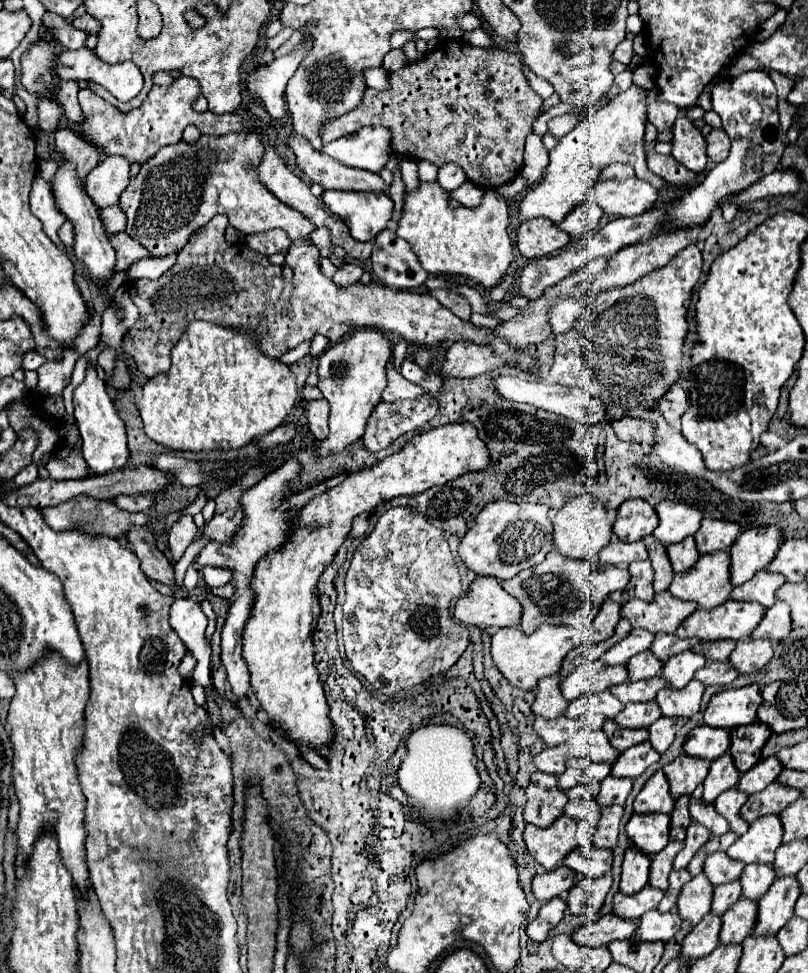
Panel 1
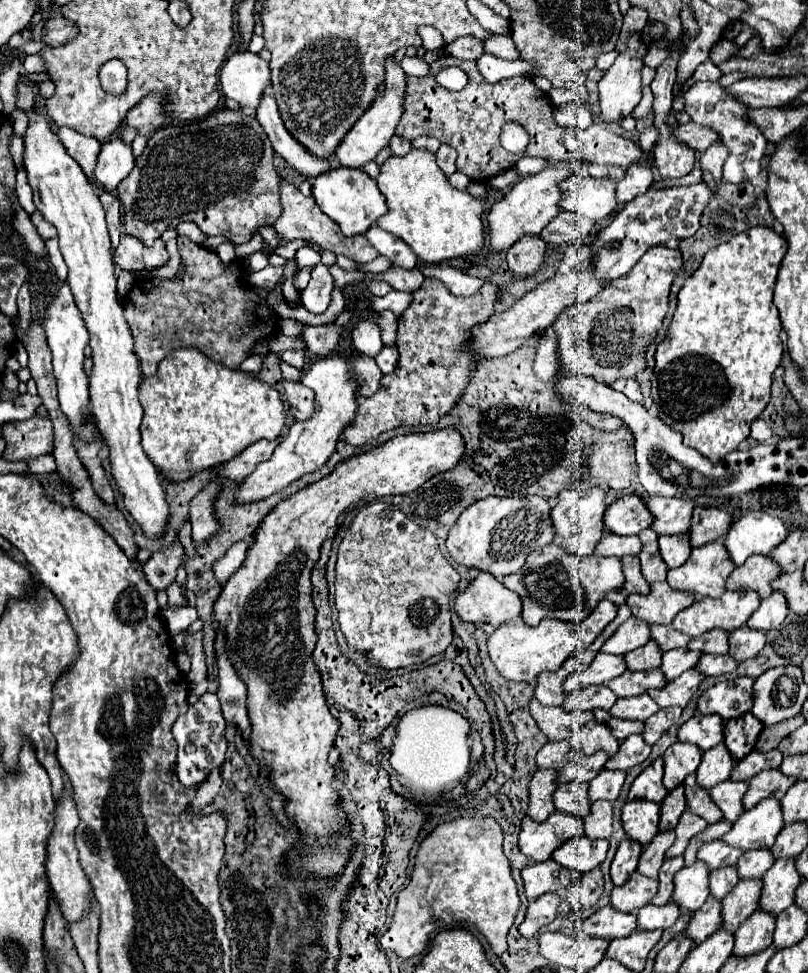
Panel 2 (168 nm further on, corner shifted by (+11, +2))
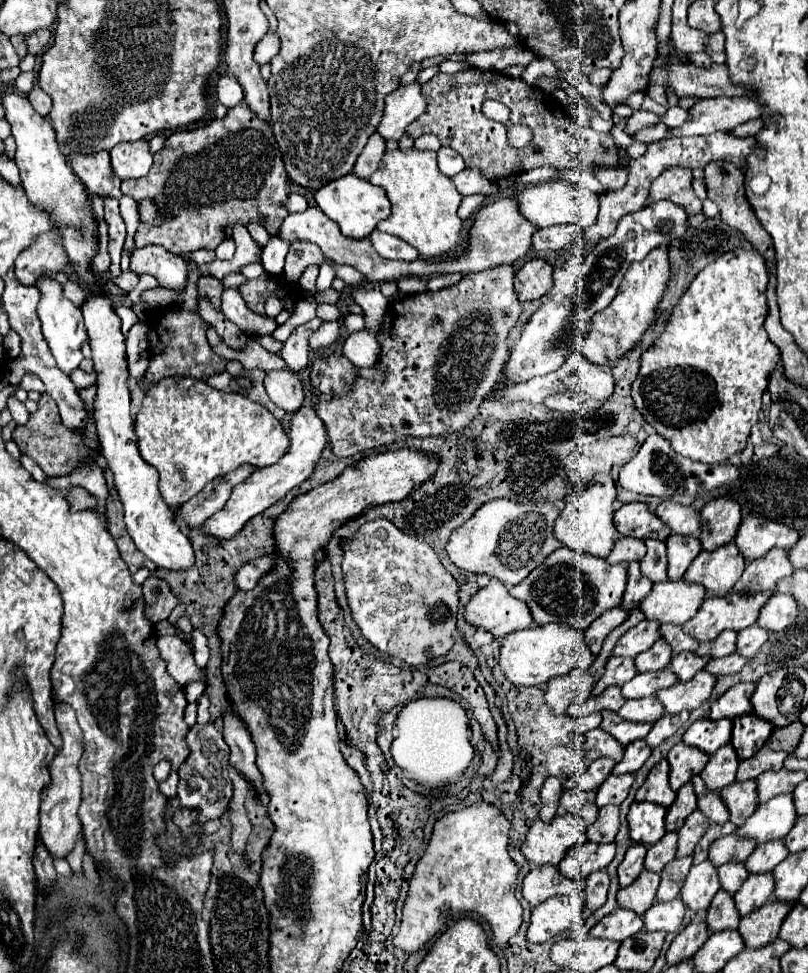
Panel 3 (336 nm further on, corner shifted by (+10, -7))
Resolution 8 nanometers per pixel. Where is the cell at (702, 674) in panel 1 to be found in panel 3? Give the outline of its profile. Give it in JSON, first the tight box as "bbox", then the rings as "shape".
{"bbox":[706,654,748,678],"shape":[[[730,654],[730,656],[724,656],[724,658],[710,658],[710,662],[706,664],[706,672],[710,672],[716,678],[720,678],[720,676],[740,672],[746,662],[748,660],[738,656],[738,654]]]}

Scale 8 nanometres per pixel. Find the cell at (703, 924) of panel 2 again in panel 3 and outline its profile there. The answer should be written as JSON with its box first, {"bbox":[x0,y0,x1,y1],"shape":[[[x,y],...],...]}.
{"bbox":[706,890,740,932],"shape":[[[720,890],[706,914],[706,926],[710,932],[722,932],[722,930],[734,930],[738,928],[740,916],[738,910],[734,906],[734,900],[730,894],[724,894],[724,890]]]}

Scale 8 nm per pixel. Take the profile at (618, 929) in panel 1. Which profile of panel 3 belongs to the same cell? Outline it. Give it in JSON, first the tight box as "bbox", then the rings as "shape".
{"bbox":[590,910,644,942],"shape":[[[614,910],[612,914],[604,916],[592,930],[590,936],[592,938],[606,938],[606,940],[616,940],[616,942],[624,942],[626,938],[638,934],[642,930],[644,922],[638,914],[630,912],[630,910]]]}

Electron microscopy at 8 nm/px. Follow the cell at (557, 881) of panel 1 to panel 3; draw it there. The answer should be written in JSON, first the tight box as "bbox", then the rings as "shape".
{"bbox":[522,866,578,904],"shape":[[[536,866],[532,868],[526,878],[524,878],[524,886],[522,886],[522,896],[532,904],[540,904],[552,896],[560,896],[560,894],[572,894],[576,892],[578,884],[570,878],[564,878],[556,866]]]}

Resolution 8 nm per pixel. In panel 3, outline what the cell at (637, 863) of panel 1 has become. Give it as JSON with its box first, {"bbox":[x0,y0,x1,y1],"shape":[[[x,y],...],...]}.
{"bbox":[618,844,646,888],"shape":[[[632,844],[628,848],[624,860],[618,866],[618,882],[620,882],[620,888],[630,886],[638,878],[638,874],[644,868],[644,858],[646,858],[646,846]]]}

